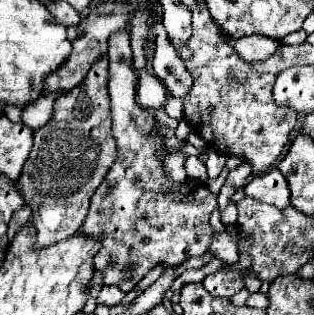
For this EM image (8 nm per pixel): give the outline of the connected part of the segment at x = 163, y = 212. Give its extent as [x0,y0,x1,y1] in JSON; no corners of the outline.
[77,32,217,294]

